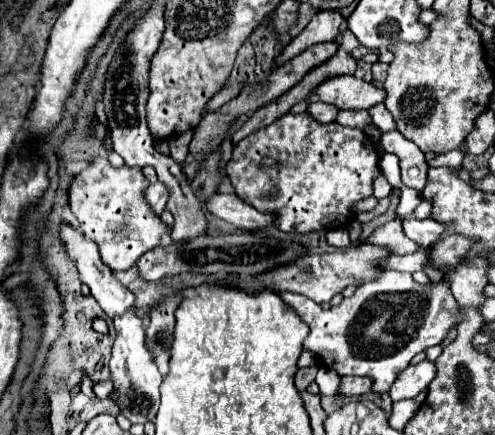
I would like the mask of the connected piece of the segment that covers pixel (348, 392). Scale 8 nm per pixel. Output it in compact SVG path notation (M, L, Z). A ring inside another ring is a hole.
M341 377L339 395L343 397L359 397L371 391L371 379L367 377Z

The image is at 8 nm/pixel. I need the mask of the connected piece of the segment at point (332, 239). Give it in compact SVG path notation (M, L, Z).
M333 229L333 231L327 231L327 241L333 245L333 247L339 247L339 249L345 249L345 247L351 247L351 239L349 239L349 231L347 229Z

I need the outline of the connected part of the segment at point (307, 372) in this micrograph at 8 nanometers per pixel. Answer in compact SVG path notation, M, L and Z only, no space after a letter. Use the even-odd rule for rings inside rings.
M315 365L305 367L305 369L299 369L299 371L295 373L295 387L297 387L299 391L305 391L307 385L315 381L315 373L317 373L317 367L315 367Z

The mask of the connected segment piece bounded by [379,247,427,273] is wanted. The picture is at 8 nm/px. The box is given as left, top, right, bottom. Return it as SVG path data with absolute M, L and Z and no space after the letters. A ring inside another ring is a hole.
M419 247L415 253L405 255L405 257L387 257L379 265L383 269L395 269L395 271L415 273L415 271L421 271L427 265L427 255L425 255L425 249Z

